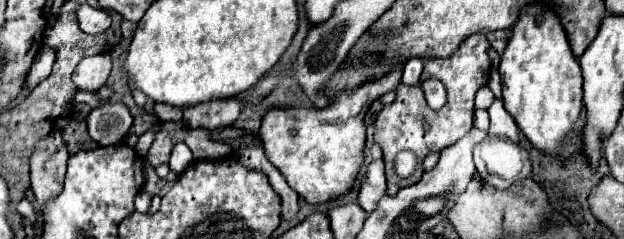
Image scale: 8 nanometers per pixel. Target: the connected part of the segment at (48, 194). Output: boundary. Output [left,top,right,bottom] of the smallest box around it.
[30,129,68,205]

